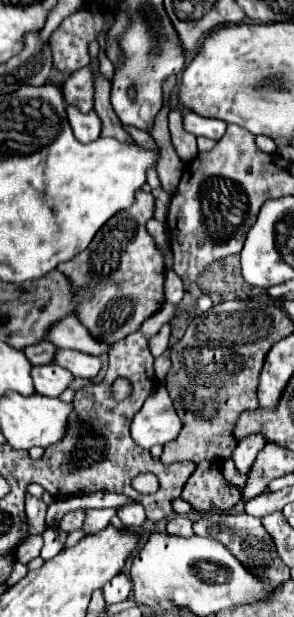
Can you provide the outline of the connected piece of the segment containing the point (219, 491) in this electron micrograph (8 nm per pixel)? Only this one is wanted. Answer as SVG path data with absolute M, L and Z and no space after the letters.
M203 461L185 483L181 499L199 513L224 512L241 501L241 493L225 481L219 461Z

